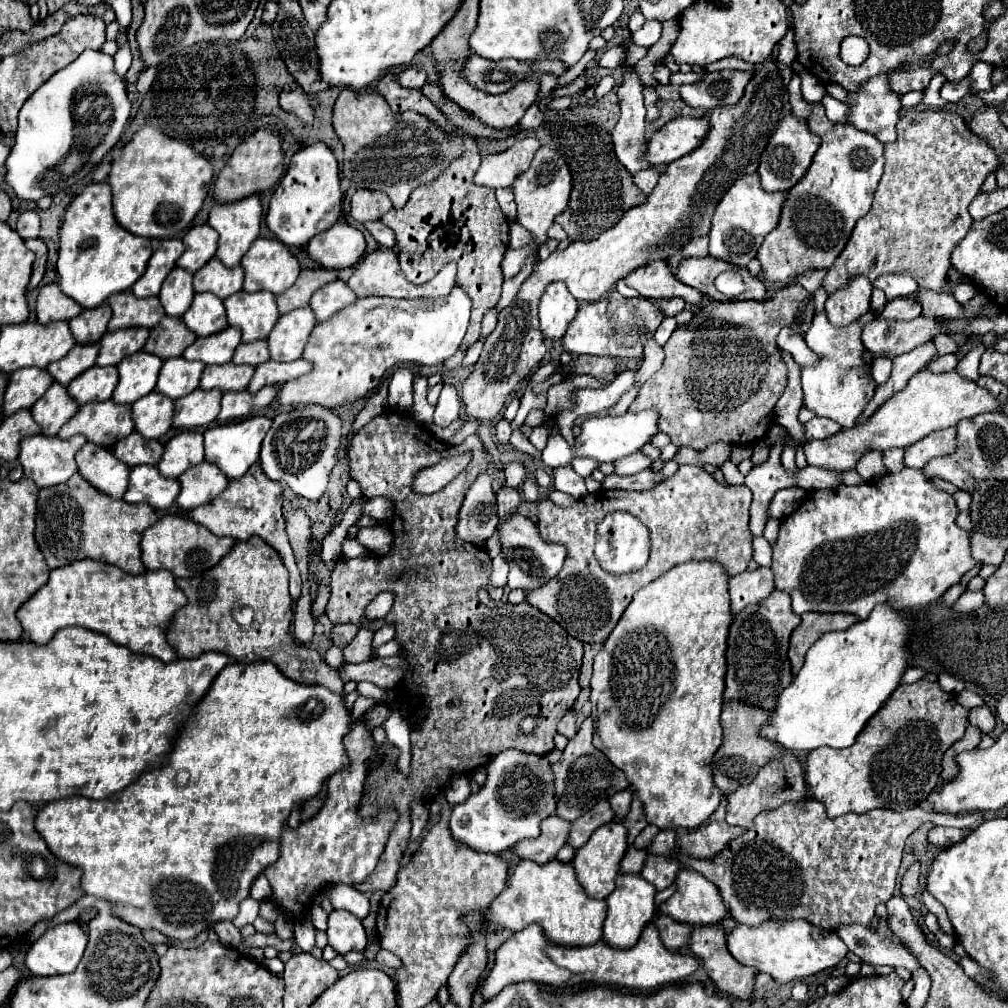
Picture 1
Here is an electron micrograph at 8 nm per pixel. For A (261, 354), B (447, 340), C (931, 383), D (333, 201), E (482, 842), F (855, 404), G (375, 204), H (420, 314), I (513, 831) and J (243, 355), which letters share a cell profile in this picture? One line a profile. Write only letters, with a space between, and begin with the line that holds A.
A J
B H
C
D
E I
F
G

